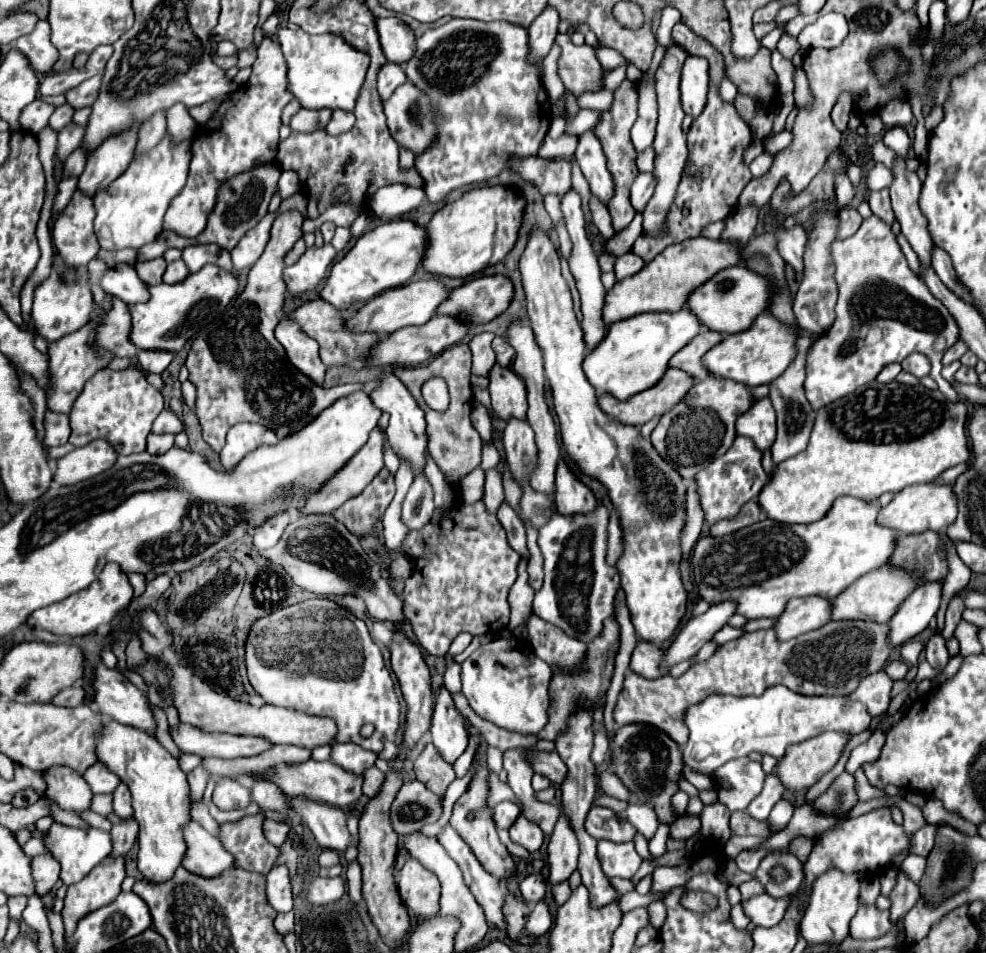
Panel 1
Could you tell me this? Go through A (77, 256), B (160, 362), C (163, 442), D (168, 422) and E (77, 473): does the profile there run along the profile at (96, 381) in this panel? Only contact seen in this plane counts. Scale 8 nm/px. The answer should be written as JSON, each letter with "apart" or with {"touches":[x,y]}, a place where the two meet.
{"A":"apart","B":{"touches":[141,368]},"C":{"touches":[145,441]},"D":{"touches":[154,420]},"E":{"touches":[101,439]}}

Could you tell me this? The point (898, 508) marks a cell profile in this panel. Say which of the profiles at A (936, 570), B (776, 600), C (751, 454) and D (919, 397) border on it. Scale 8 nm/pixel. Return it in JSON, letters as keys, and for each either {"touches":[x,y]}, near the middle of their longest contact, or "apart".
{"A":{"touches":[920,532]},"B":{"touches":[883,525]},"C":"apart","D":{"touches":[915,484]}}

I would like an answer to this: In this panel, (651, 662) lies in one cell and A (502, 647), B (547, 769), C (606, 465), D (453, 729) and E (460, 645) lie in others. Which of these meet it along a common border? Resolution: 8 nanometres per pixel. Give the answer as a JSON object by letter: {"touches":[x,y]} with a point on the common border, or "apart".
{"A":"apart","B":"apart","C":{"touches":[652,641]},"D":"apart","E":"apart"}

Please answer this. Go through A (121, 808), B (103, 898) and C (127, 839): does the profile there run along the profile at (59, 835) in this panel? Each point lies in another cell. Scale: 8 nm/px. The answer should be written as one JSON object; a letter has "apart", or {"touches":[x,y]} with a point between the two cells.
{"A":"apart","B":{"touches":[89,872]},"C":{"touches":[111,843]}}

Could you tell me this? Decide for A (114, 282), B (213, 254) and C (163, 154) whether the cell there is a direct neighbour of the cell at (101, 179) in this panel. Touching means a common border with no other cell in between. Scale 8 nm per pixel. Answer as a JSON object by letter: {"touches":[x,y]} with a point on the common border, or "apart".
{"A":"apart","B":"apart","C":{"touches":[114,179]}}

